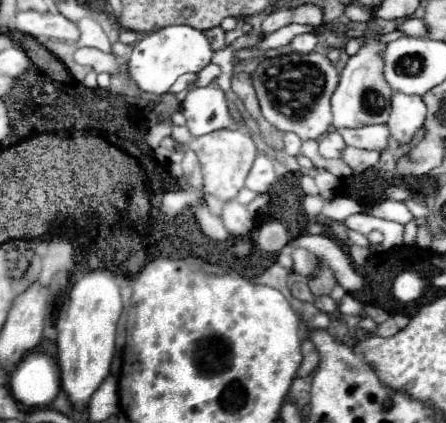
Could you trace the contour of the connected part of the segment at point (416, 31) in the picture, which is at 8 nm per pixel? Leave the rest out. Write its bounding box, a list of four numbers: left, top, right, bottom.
[398,17,428,37]

